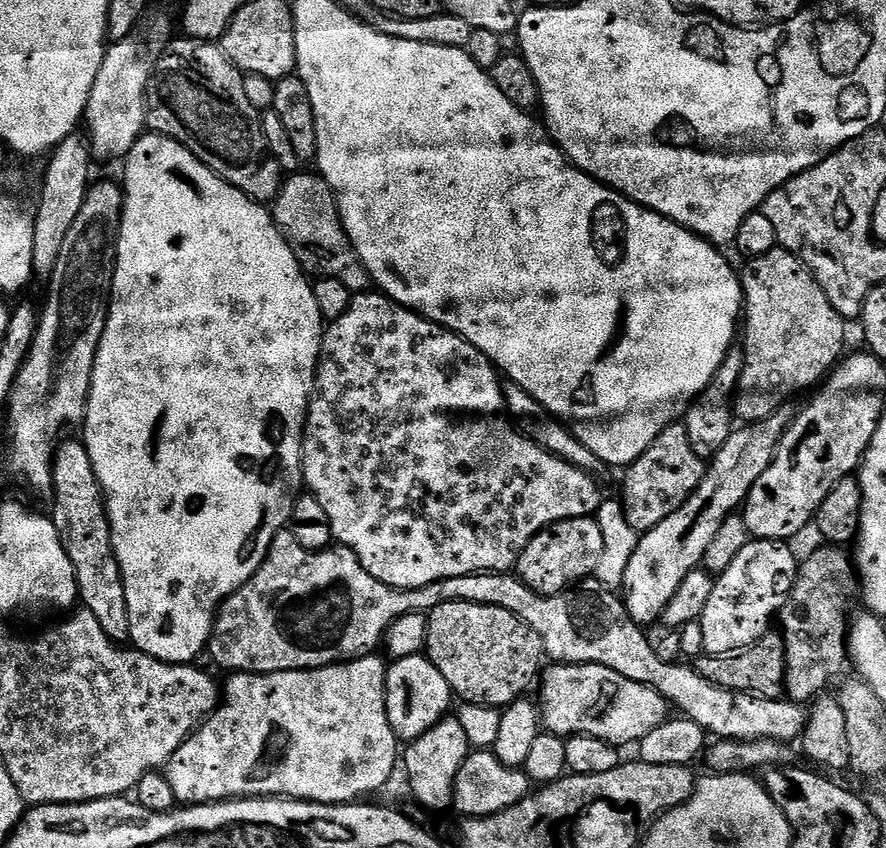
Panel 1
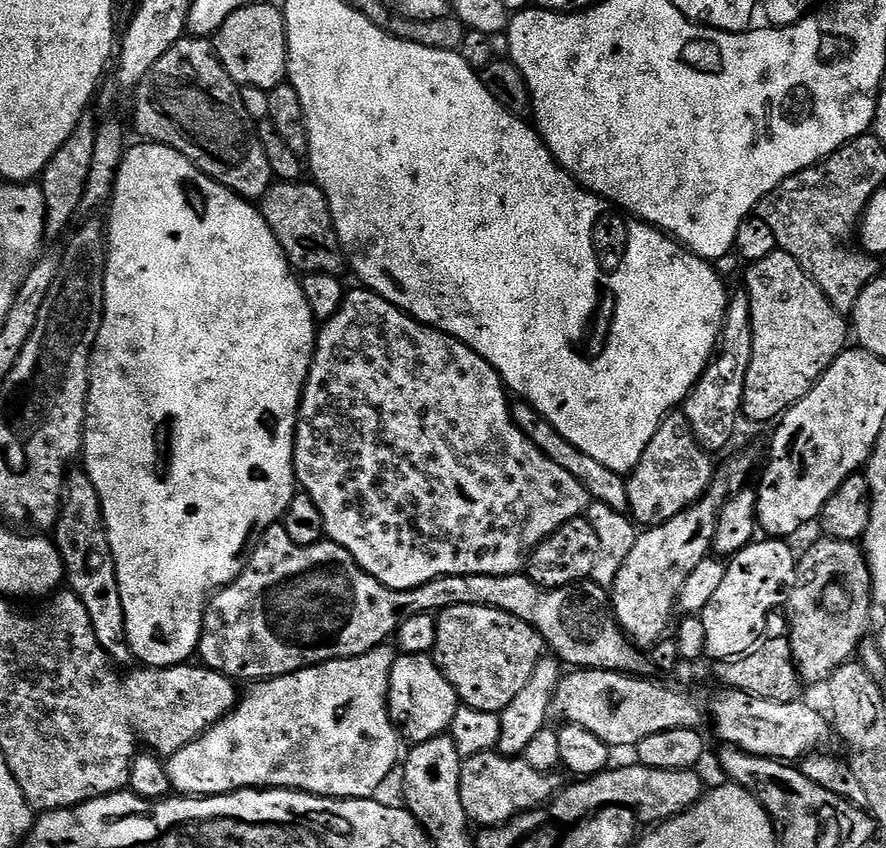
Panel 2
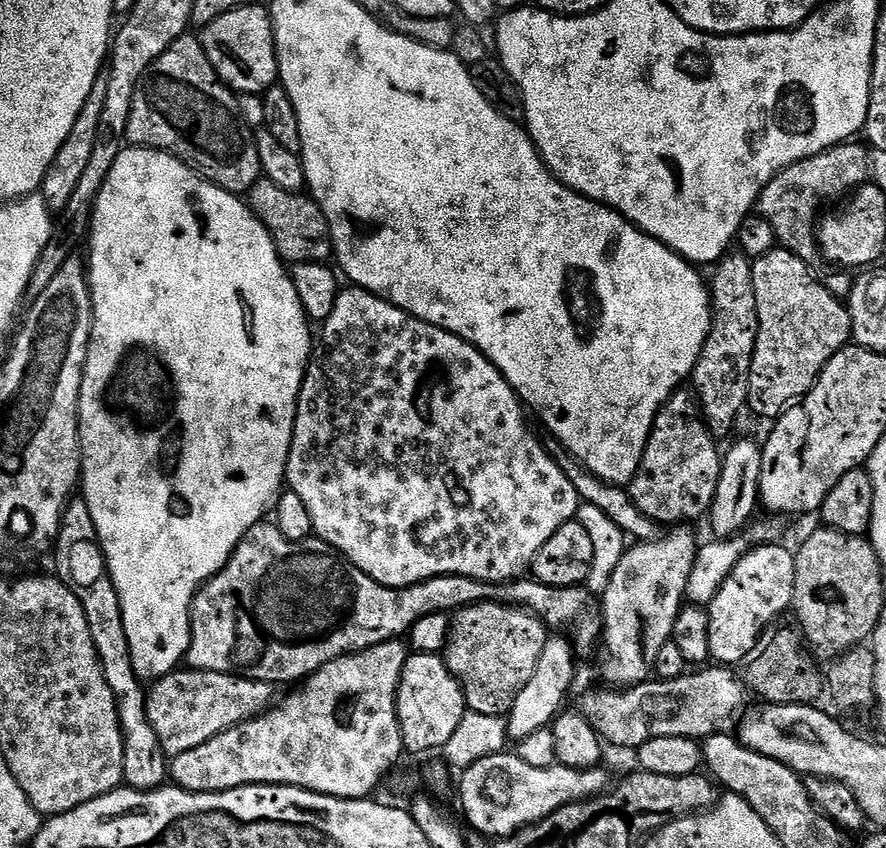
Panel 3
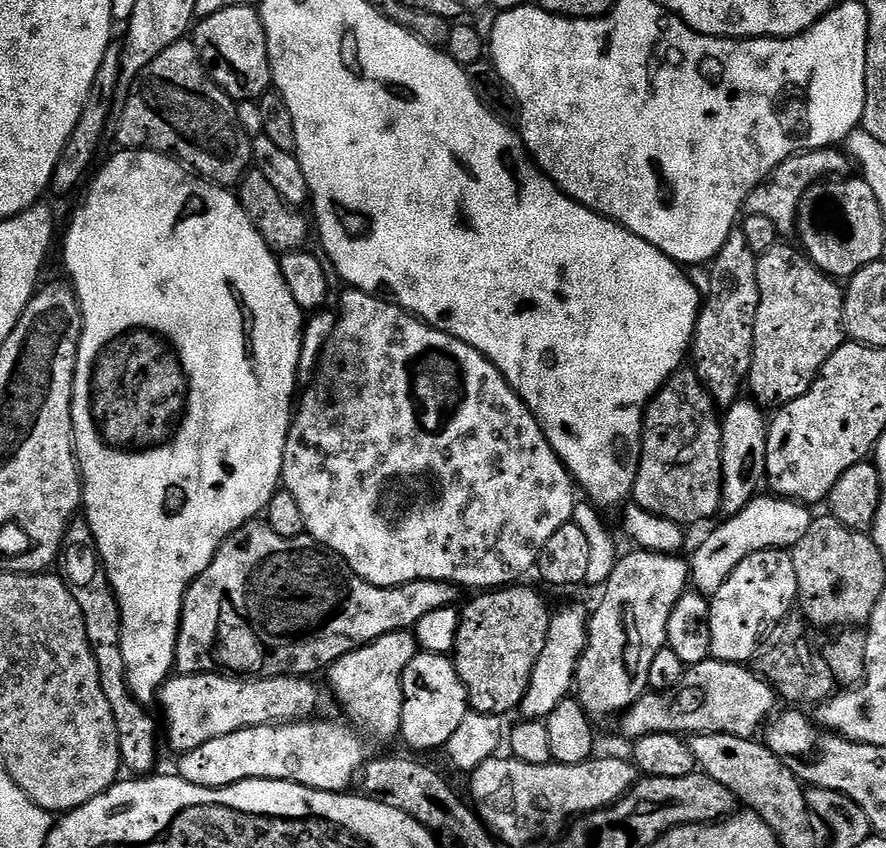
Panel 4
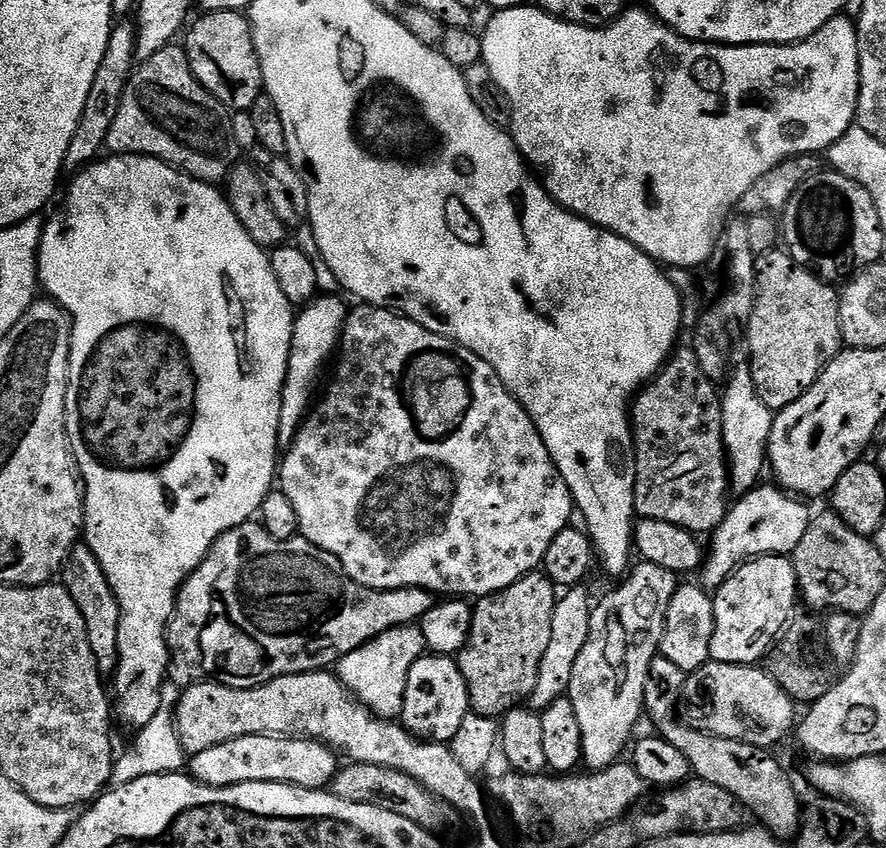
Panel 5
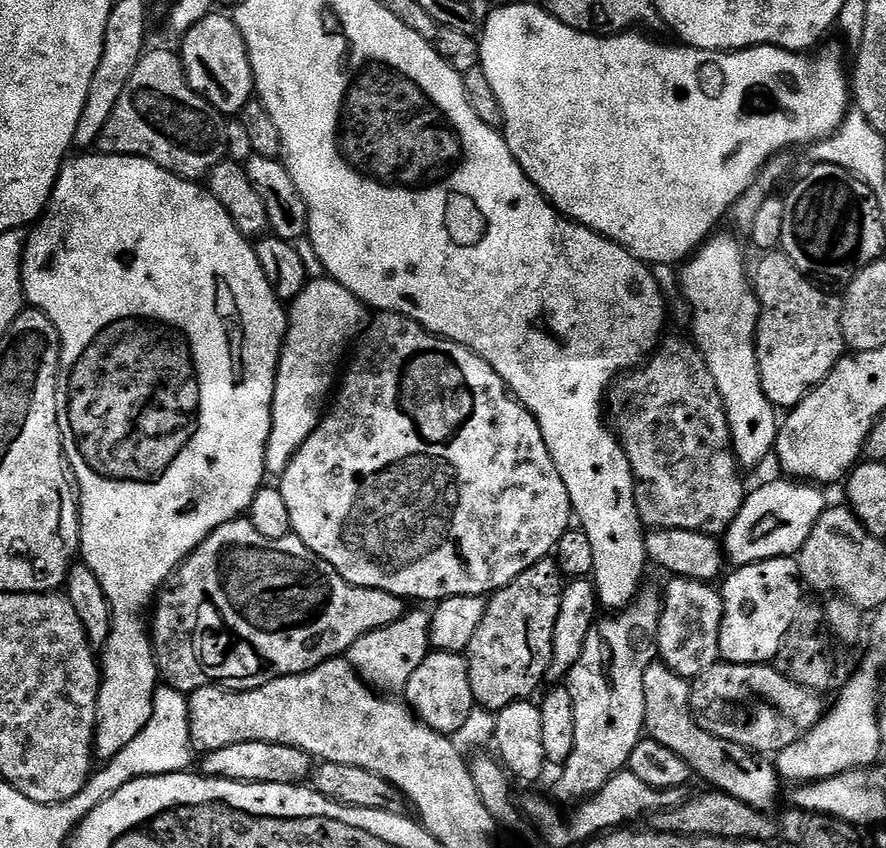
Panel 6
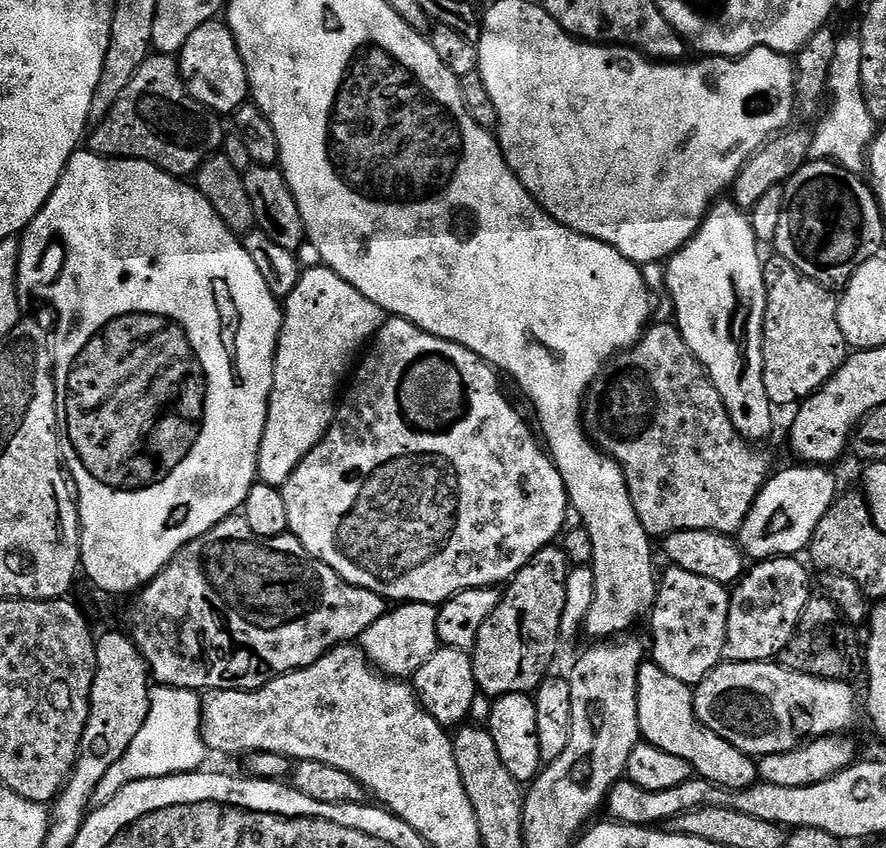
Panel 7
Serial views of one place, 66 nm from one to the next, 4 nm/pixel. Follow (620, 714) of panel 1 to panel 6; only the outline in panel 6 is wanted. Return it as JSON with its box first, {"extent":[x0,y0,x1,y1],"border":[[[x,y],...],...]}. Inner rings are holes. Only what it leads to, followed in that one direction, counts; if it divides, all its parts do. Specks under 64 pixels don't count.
{"extent":[690,662,826,754],"border":[[[718,662],[703,674],[695,677],[690,684],[692,715],[696,723],[714,736],[721,736],[735,744],[743,744],[757,754],[775,754],[786,746],[797,742],[808,733],[826,711],[821,697],[809,688],[798,686],[783,672],[767,664],[726,664]]]}

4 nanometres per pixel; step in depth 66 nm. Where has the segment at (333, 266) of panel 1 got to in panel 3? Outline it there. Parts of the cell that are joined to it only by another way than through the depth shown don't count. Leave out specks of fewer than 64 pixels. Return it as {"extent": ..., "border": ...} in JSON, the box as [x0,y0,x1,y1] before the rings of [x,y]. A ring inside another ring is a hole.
{"extent":[246,178,334,265],"border":[[[261,178],[247,192],[246,203],[252,213],[260,219],[262,226],[266,226],[281,260],[294,265],[302,262],[322,264],[333,259],[334,253],[328,223],[311,195],[287,192],[274,186],[274,182]]]}

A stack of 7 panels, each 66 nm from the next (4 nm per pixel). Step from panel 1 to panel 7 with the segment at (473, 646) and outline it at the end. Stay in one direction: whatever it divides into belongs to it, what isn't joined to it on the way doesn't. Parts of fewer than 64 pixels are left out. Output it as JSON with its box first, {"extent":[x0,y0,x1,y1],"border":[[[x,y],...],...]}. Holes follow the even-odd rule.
{"extent":[470,546,569,698],"border":[[[549,546],[513,576],[503,589],[494,614],[482,622],[476,645],[470,650],[476,687],[485,696],[495,698],[519,692],[532,694],[549,675],[551,668],[548,667],[556,656],[556,647],[562,644],[560,623],[566,606],[569,571],[563,547]]]}

